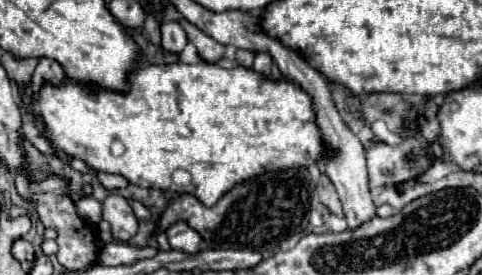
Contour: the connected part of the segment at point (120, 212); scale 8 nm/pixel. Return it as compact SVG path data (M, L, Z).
M108 195L102 201L102 219L110 223L116 241L128 243L138 231L138 219L122 195Z

